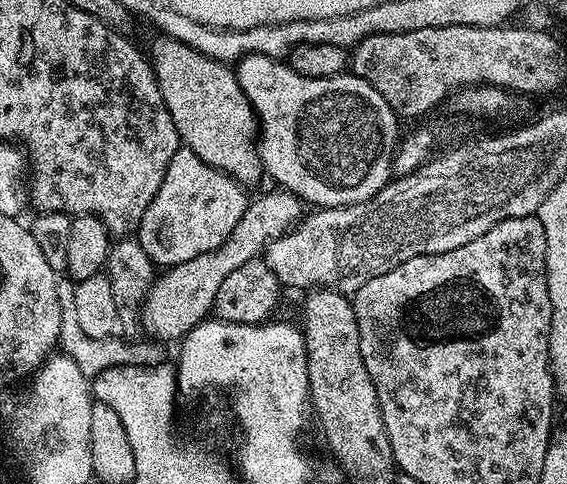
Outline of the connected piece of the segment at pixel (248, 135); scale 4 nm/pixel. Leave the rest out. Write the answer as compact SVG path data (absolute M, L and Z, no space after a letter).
M157 36L147 54L163 104L167 112L171 112L184 149L195 152L199 160L222 170L239 183L248 184L263 178L261 158L257 154L257 113L247 100L236 73L226 63L211 60L174 38Z

